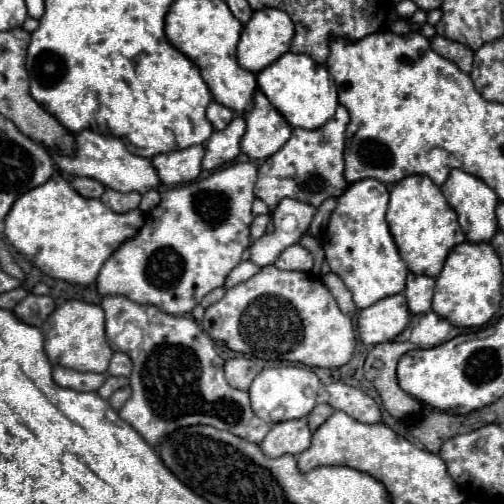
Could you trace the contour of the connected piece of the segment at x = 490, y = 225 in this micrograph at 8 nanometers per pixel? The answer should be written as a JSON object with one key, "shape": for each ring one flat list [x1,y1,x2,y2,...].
{"shape":[[451,170,449,180,441,186,443,196,447,198,449,206,455,210,459,226,463,228,467,242,489,242,495,232,499,230,497,226,497,216,495,216,495,208,499,204,497,194,479,178,463,172,463,170]]}

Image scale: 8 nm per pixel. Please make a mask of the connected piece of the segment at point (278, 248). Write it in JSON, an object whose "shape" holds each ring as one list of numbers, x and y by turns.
{"shape":[[291,198,281,200,273,212,275,230,267,232,263,238,255,240,249,248,251,262,261,268,273,264,285,248,289,248,301,240,301,236,309,228,315,212,317,212,317,208,311,204,303,204,303,202,291,200]]}

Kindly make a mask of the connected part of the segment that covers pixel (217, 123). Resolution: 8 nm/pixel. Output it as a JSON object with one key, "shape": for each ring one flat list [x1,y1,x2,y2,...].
{"shape":[[211,102,207,108,207,118,215,130,223,130,235,118,235,112,231,108,219,104,219,102]]}

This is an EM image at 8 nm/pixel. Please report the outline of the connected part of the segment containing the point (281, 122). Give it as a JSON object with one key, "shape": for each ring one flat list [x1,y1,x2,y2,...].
{"shape":[[255,90,253,110,245,112,245,134,241,138,241,150,251,158,269,158,275,154,291,136,291,126,271,106,261,90]]}

